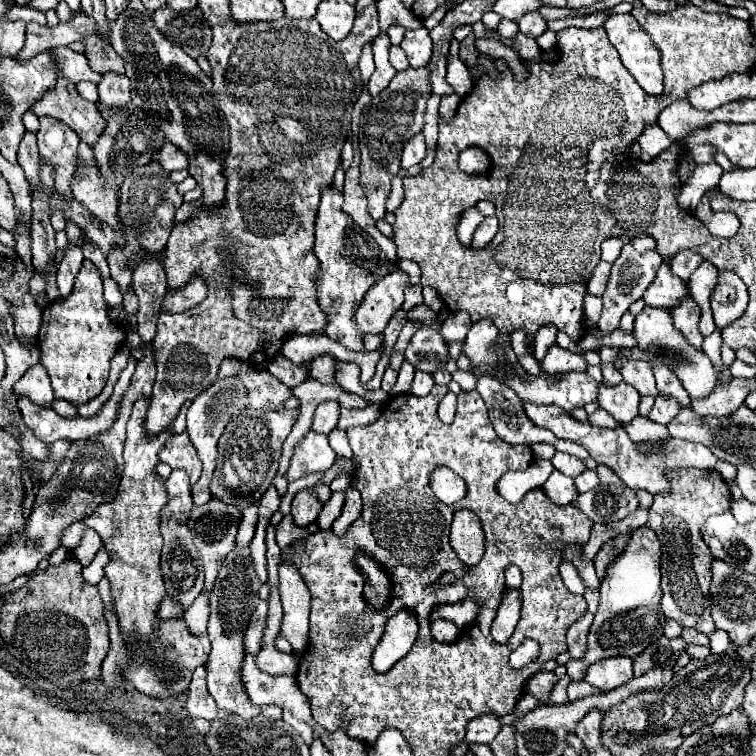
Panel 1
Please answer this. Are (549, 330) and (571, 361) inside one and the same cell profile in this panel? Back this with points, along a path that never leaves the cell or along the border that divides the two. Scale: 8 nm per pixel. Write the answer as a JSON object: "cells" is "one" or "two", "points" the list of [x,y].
{"cells":"two","points":[[540,363],[544,359],[544,356],[546,356],[546,354],[548,353],[550,346],[556,344]]}

